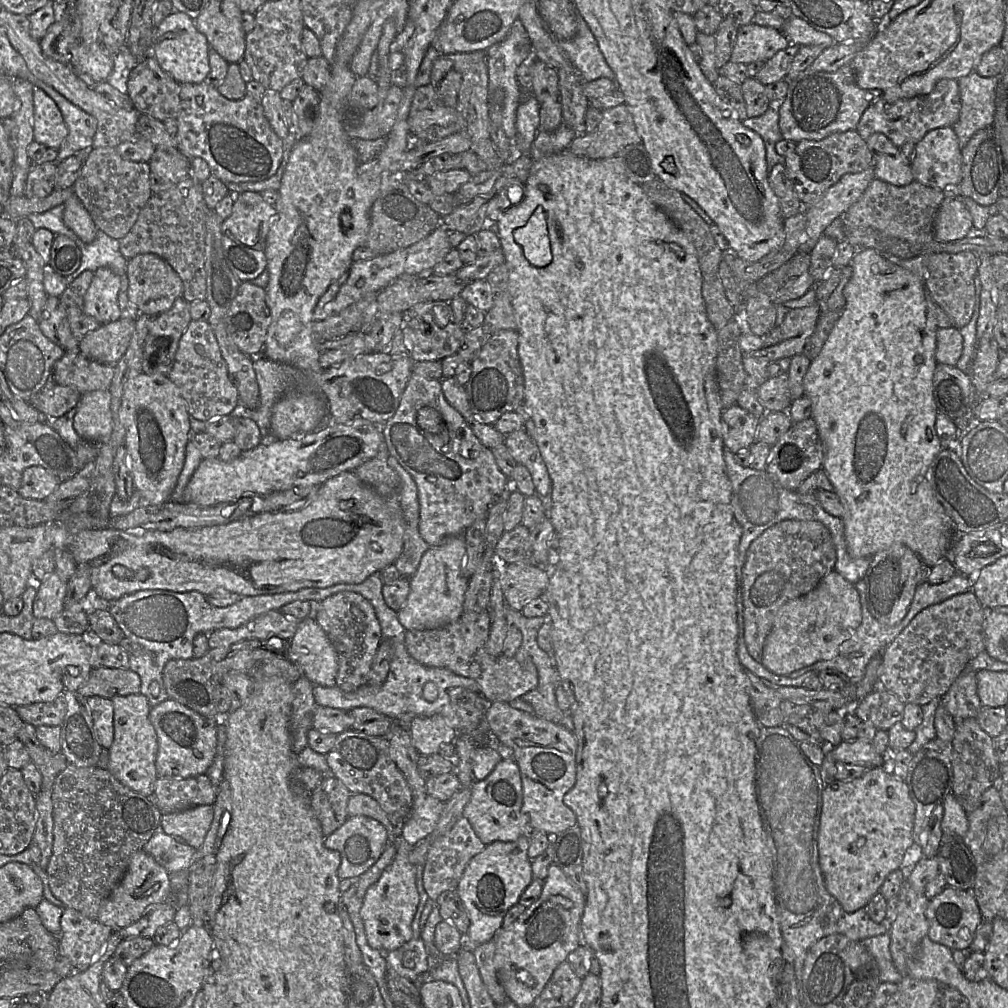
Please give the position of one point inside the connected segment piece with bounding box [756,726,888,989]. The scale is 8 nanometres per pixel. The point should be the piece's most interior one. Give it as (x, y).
(789, 787)

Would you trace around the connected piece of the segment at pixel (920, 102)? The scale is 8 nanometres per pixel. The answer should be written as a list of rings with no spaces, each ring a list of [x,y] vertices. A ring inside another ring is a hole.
[[[942,79],[936,83],[933,91],[926,95],[899,99],[895,102],[878,100],[864,111],[856,130],[865,141],[874,133],[882,133],[900,148],[909,141],[917,144],[927,132],[933,129],[953,127],[959,119],[960,111],[961,98],[958,81]]]

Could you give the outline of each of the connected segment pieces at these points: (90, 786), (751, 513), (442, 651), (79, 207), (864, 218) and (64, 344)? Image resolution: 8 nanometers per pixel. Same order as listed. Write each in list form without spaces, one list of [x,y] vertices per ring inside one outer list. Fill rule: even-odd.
[[[68,766],[57,775],[52,789],[54,840],[46,872],[50,890],[66,908],[97,919],[103,902],[121,882],[131,856],[151,839],[161,825],[162,813],[149,798],[118,781],[107,769]]]
[[[725,447],[724,460],[727,476],[732,486],[732,506],[734,516],[742,528],[742,537],[737,554],[737,577],[741,582],[742,568],[746,560],[747,550],[750,544],[765,530],[777,523],[787,520],[817,520],[823,523],[830,531],[836,548],[837,561],[834,570],[840,573],[852,584],[865,577],[872,557],[852,558],[847,550],[844,523],[840,517],[835,517],[824,510],[817,500],[815,493],[801,494],[784,488],[766,470],[757,470],[751,467],[743,467],[737,463],[735,454]]]
[[[488,610],[463,612],[452,623],[429,630],[406,631],[408,653],[428,667],[446,668],[457,675],[472,678],[481,688],[481,694],[489,702],[510,702],[520,698],[538,685],[538,672],[530,658],[519,663],[514,657],[501,654],[493,657],[486,651],[491,617]]]
[[[73,194],[64,202],[64,205],[64,224],[83,242],[91,243],[97,235],[98,228],[80,199]]]
[[[874,178],[861,197],[843,215],[844,224],[850,227],[873,228],[913,246],[929,243],[935,239],[934,222],[944,198],[942,190],[925,186],[915,180],[906,186],[895,186]]]
[[[48,296],[38,325],[43,334],[64,350],[79,347],[79,339],[72,334],[60,297]]]

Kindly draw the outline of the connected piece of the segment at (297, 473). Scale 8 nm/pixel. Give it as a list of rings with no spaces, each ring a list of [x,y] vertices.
[[[327,413],[325,423],[313,432],[285,440],[263,440],[257,447],[231,462],[218,458],[203,459],[187,483],[183,502],[212,506],[224,502],[236,502],[243,497],[267,495],[294,487],[319,486],[329,478],[345,471],[354,471],[365,461],[374,458],[384,441],[381,426],[363,418],[354,418],[345,424],[333,423]]]

